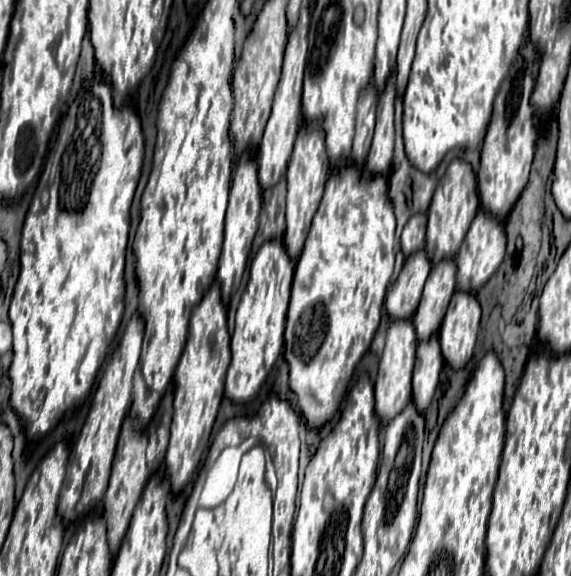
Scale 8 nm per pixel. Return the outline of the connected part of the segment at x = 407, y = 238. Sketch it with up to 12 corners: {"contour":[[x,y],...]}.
{"contour":[[413,214],[401,234],[409,256],[425,246],[425,214]]}

